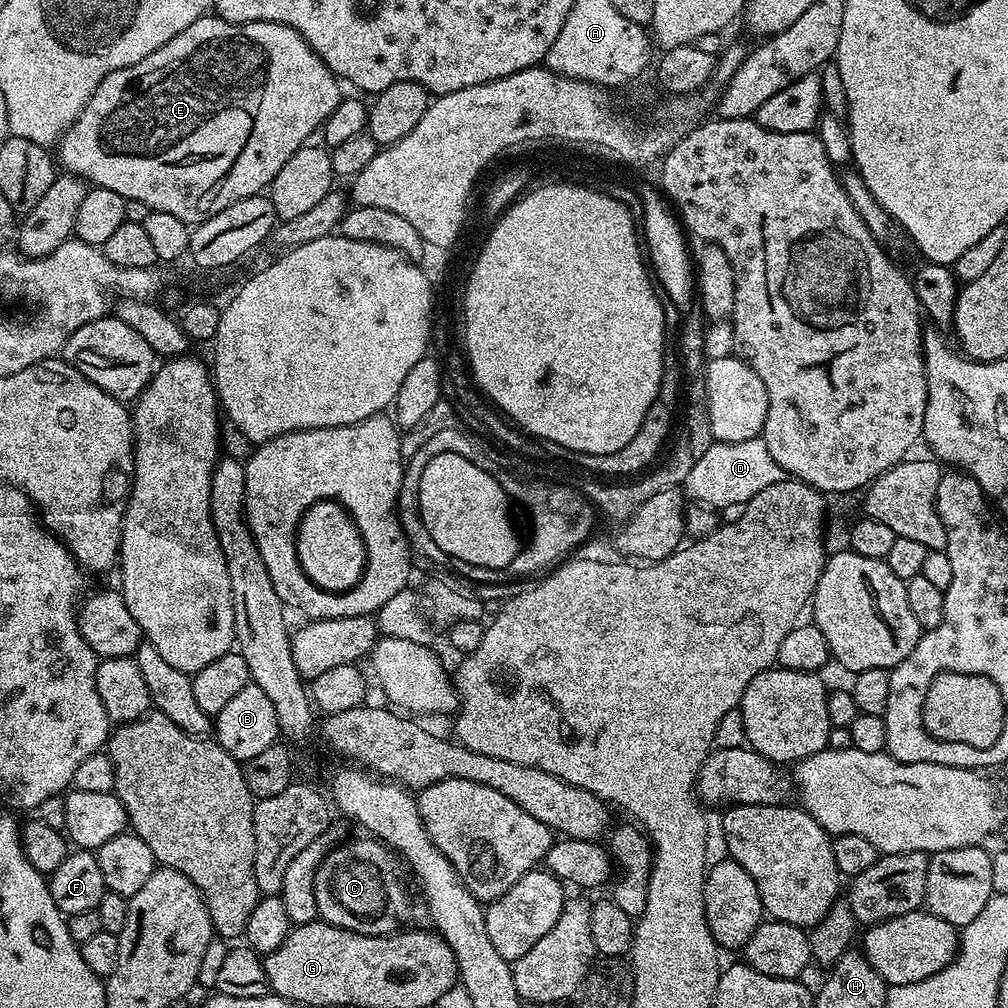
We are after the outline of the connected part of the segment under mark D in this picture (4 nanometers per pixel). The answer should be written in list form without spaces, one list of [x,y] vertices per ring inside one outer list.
[[[762,438],[746,442],[713,442],[706,454],[695,457],[693,469],[682,488],[695,503],[725,510],[747,504],[758,490],[766,490],[766,486],[774,486],[774,482],[782,482],[785,478],[782,466],[770,458],[770,450],[766,450],[766,442]]]

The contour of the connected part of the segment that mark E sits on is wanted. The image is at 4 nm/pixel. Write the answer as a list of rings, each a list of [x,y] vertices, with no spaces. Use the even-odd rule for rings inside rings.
[[[205,14],[200,16],[190,26],[186,26],[186,30],[182,30],[182,34],[178,34],[174,38],[170,38],[170,42],[166,42],[158,50],[154,50],[154,54],[150,54],[146,58],[142,58],[142,62],[131,64],[125,68],[119,68],[111,72],[105,80],[103,80],[94,90],[94,94],[89,98],[87,106],[80,111],[78,118],[70,125],[69,128],[62,133],[58,141],[58,149],[60,148],[60,156],[58,152],[58,164],[65,173],[78,176],[81,180],[89,185],[114,190],[114,194],[122,194],[125,200],[137,200],[138,202],[146,202],[149,210],[154,212],[165,212],[166,214],[174,214],[174,218],[182,218],[182,222],[189,226],[201,224],[203,220],[210,219],[214,214],[218,214],[222,210],[226,210],[226,206],[230,206],[234,202],[238,202],[242,198],[250,198],[251,196],[259,196],[271,185],[274,177],[278,174],[278,170],[282,170],[282,166],[286,166],[286,162],[290,159],[299,148],[305,147],[309,143],[308,140],[312,136],[312,131],[319,129],[324,123],[324,119],[340,105],[342,99],[341,81],[337,76],[328,69],[322,62],[322,58],[313,48],[298,35],[293,28],[285,24],[276,24],[274,22],[254,22],[253,24],[231,24],[226,22],[221,16],[215,14]]]

